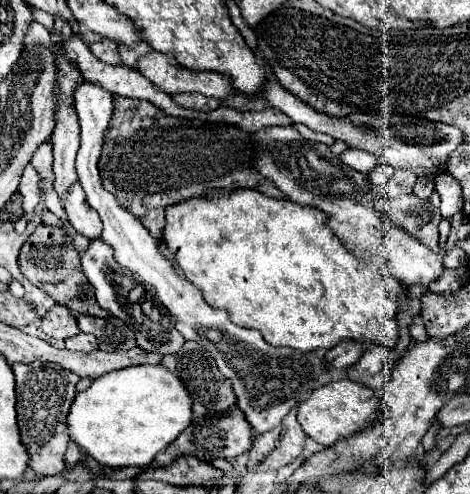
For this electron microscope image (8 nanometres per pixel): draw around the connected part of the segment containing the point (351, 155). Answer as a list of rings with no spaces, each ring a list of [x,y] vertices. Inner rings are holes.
[[[351,147],[347,151],[343,151],[339,159],[347,167],[351,167],[351,169],[363,173],[363,175],[369,175],[375,167],[379,167],[383,163],[383,159],[379,159],[379,157],[375,157],[375,155],[367,153],[367,151],[359,151],[359,149],[351,149]]]

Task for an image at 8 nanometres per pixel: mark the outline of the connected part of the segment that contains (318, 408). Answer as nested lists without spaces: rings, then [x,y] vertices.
[[[339,379],[333,383],[327,383],[311,393],[311,397],[303,403],[299,403],[299,423],[303,431],[315,439],[317,443],[325,447],[333,447],[337,441],[347,439],[371,425],[377,423],[379,411],[383,407],[383,399],[369,387],[355,383],[351,379]]]

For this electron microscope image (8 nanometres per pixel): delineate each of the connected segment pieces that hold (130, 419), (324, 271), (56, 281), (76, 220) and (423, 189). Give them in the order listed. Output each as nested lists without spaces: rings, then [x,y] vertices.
[[[139,365],[139,367],[125,367],[123,371],[113,371],[107,375],[101,375],[93,381],[93,385],[77,393],[71,413],[67,417],[69,435],[71,439],[95,461],[109,467],[145,467],[153,461],[153,457],[163,451],[167,445],[171,445],[181,431],[185,431],[193,421],[193,399],[189,391],[183,387],[183,383],[167,371],[163,365]]]
[[[213,191],[209,195],[209,199],[191,199],[179,205],[171,205],[167,207],[167,225],[165,225],[165,243],[167,247],[175,253],[177,265],[181,267],[181,271],[185,273],[185,277],[203,293],[203,299],[207,305],[215,307],[215,309],[225,309],[229,311],[231,321],[235,321],[235,325],[247,327],[247,329],[257,329],[263,339],[273,345],[273,347],[291,347],[291,349],[299,349],[299,351],[317,351],[317,349],[331,349],[341,341],[359,341],[359,343],[379,343],[385,349],[393,351],[397,341],[399,341],[399,325],[397,325],[397,313],[401,303],[405,303],[409,299],[409,289],[403,287],[397,279],[393,279],[391,275],[387,275],[387,287],[377,287],[377,289],[369,289],[367,283],[363,279],[359,279],[359,255],[355,251],[349,251],[337,237],[335,233],[325,225],[327,215],[323,215],[323,211],[317,211],[313,207],[301,207],[289,199],[273,199],[267,195],[261,195],[259,191],[233,191],[233,193],[223,193],[223,191]]]
[[[39,225],[29,235],[29,239],[23,243],[19,251],[19,267],[21,273],[39,289],[43,289],[47,295],[55,299],[55,303],[69,307],[73,313],[87,313],[95,317],[107,317],[107,311],[99,307],[95,301],[95,291],[87,283],[87,277],[83,275],[83,269],[79,267],[79,251],[73,245],[73,239],[59,227]]]
[[[73,183],[69,187],[69,193],[63,201],[63,209],[67,213],[69,223],[77,229],[77,233],[81,233],[89,239],[97,239],[101,235],[101,229],[103,229],[101,219],[99,219],[97,211],[87,203],[79,183]]]
[[[419,177],[417,183],[415,183],[415,187],[413,187],[413,193],[415,193],[417,197],[429,197],[429,195],[433,193],[433,179],[423,179],[423,177]]]

